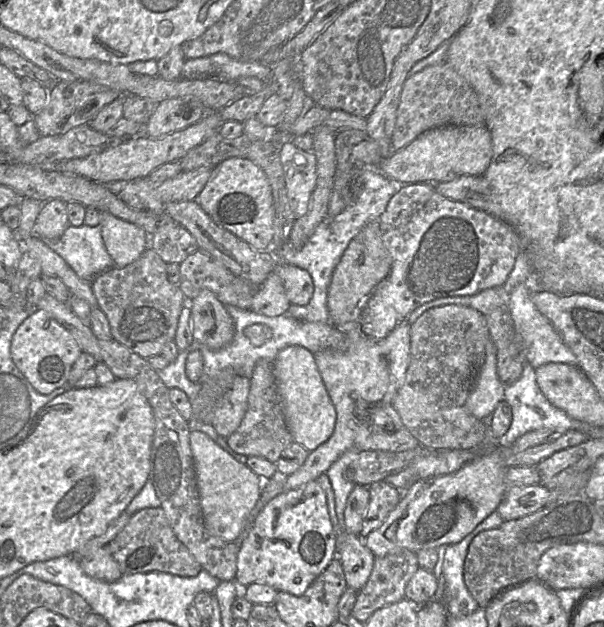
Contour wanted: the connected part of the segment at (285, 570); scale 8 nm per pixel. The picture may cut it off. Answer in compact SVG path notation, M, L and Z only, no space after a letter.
M316 480L285 490L262 509L240 544L236 582L246 587L252 583L266 584L300 596L335 557L336 537L326 494Z

